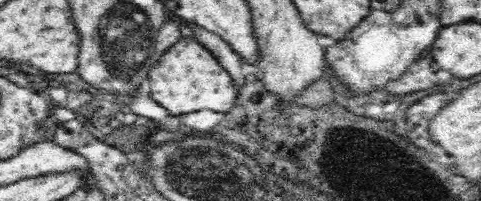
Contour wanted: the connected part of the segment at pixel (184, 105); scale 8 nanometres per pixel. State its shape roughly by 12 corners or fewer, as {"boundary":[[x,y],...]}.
{"boundary":[[180,39],[150,67],[170,115],[230,111],[236,91],[210,51]]}

